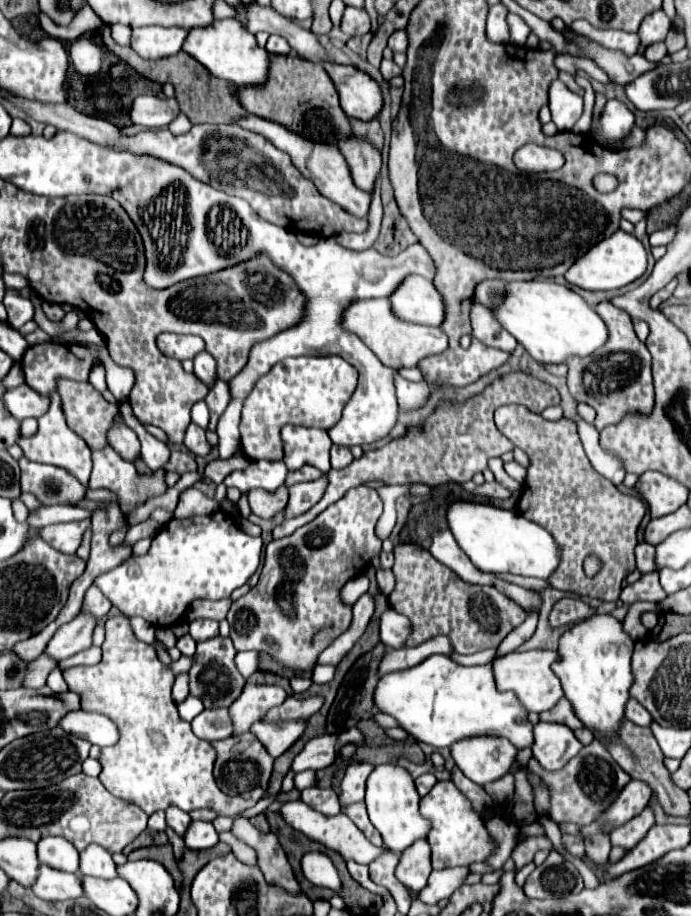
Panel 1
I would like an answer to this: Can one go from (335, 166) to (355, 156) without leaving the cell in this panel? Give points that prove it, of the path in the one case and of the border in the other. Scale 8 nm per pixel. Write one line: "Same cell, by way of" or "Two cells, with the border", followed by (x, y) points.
Two cells, with the border (336, 143), (349, 166), (349, 171), (355, 185), (359, 189), (371, 194)

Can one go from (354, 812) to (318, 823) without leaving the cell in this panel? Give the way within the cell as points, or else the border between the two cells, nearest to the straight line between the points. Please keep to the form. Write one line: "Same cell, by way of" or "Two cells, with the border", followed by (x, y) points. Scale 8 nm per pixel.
Two cells, with the border (342, 812), (355, 823), (363, 832), (363, 835), (375, 847), (384, 848)

